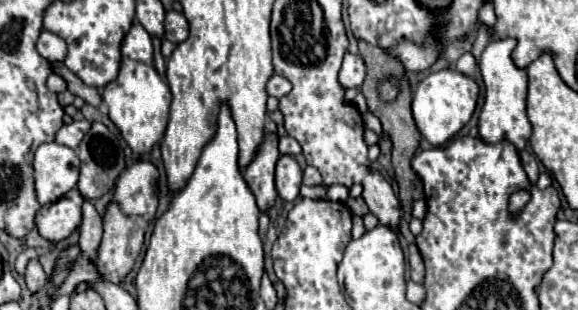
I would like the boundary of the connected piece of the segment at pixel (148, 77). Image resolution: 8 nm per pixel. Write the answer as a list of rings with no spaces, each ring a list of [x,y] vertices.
[[[132,23],[128,33],[124,35],[120,51],[122,51],[120,73],[114,81],[110,81],[104,87],[102,99],[108,105],[110,119],[120,129],[120,133],[126,139],[126,143],[130,145],[130,149],[138,155],[144,155],[152,149],[154,143],[158,143],[162,139],[162,135],[166,131],[172,93],[170,93],[168,83],[158,75],[154,63],[148,61],[148,57],[152,55],[150,53],[152,37],[140,23]]]

